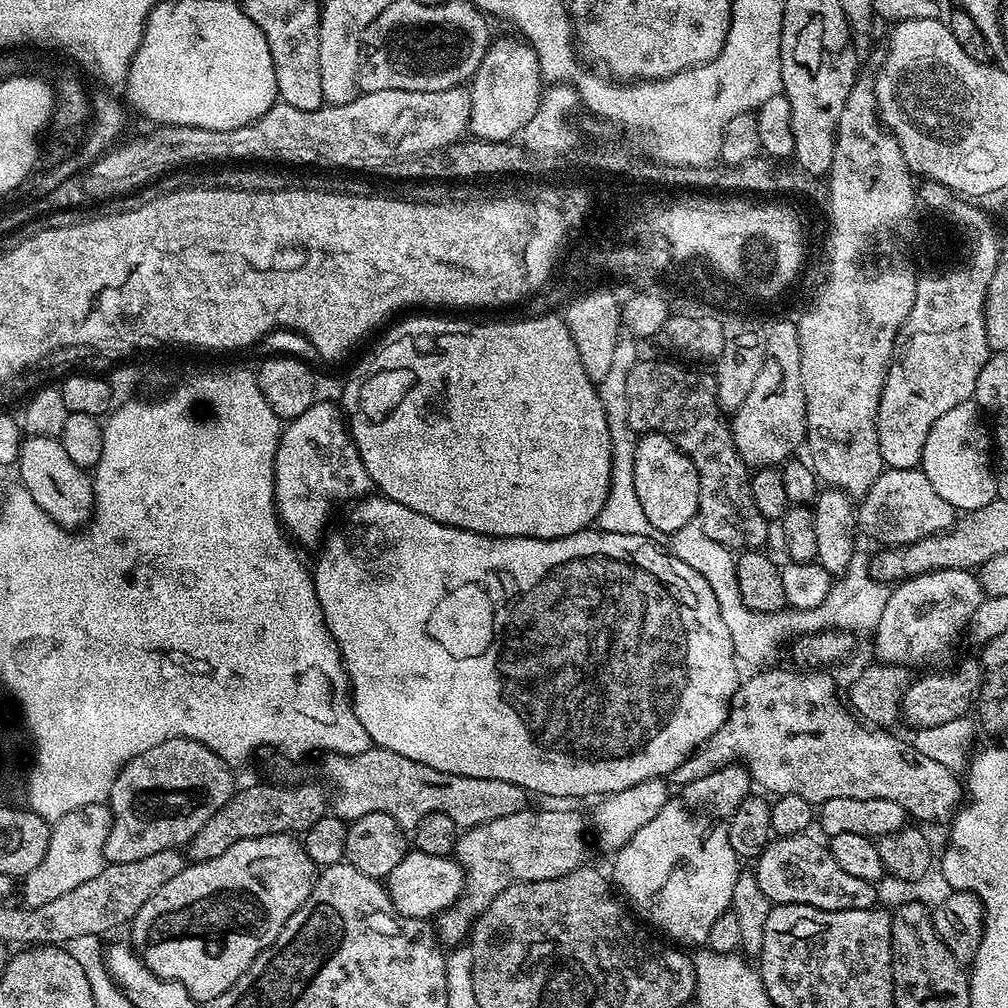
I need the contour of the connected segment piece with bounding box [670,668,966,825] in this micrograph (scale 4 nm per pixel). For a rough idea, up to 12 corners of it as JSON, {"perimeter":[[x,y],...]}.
{"perimeter":[[827,671],[743,681],[671,772],[951,821],[957,773],[857,719]]}

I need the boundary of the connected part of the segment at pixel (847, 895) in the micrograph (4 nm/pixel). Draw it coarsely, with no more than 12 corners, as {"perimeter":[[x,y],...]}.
{"perimeter":[[812,834],[781,836],[754,861],[773,904],[877,907]]}

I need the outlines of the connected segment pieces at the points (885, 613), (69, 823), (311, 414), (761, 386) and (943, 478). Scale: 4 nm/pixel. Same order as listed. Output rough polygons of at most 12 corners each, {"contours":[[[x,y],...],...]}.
{"contours":[[[975,571],[899,581],[875,659],[924,664],[965,635],[985,600]],[[82,806],[51,825],[42,862],[22,877],[23,907],[104,869],[112,810]],[[341,405],[283,425],[276,513],[297,545],[374,488]],[[796,324],[763,325],[762,370],[730,420],[752,470],[806,440]],[[972,400],[926,434],[922,470],[961,513],[997,499]]]}

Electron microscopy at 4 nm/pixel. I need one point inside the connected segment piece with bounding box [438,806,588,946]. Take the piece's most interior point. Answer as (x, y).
(528, 846)

